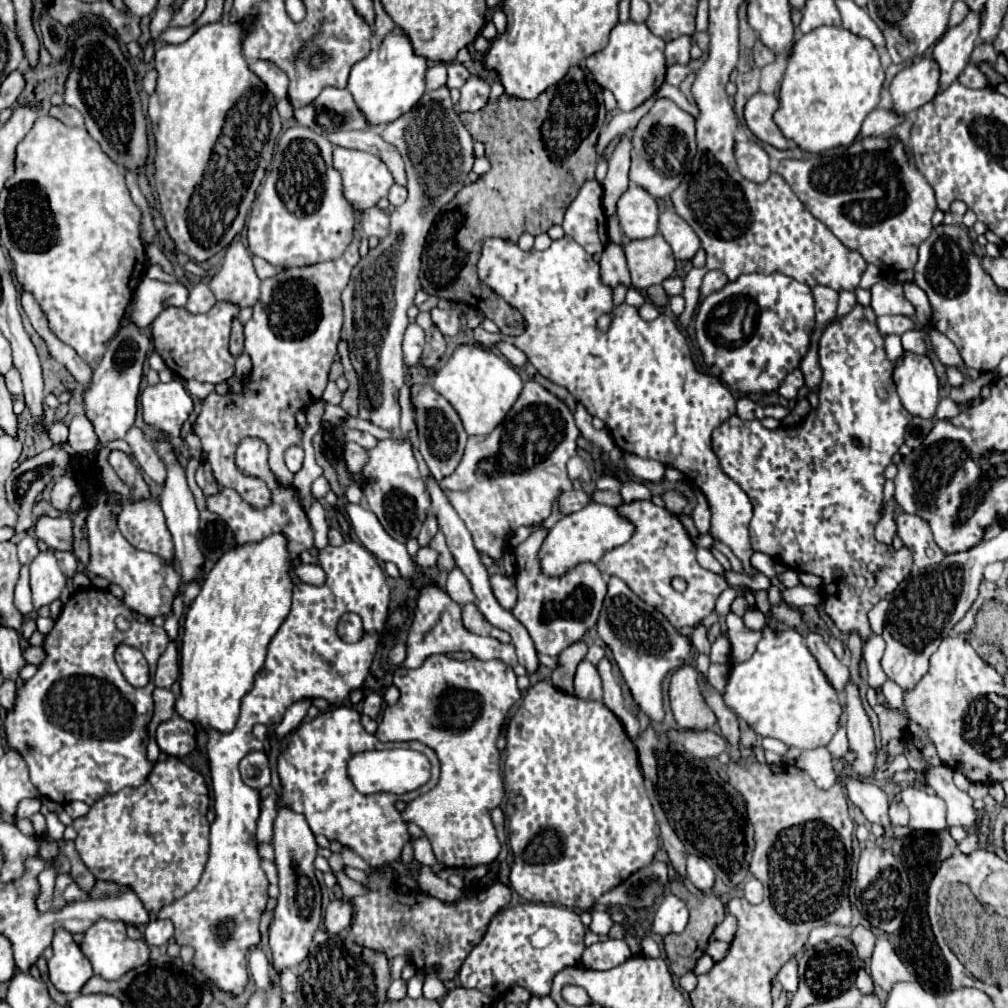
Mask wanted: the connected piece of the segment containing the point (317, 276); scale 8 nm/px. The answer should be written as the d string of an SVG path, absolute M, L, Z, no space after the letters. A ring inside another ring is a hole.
M358 226L354 230L354 240L344 252L342 258L324 262L324 264L312 264L304 268L284 268L278 276L262 280L260 300L254 306L252 318L244 326L246 334L246 350L252 358L252 374L248 376L248 382L242 392L242 396L236 394L226 394L218 396L212 392L204 402L202 402L202 412L194 424L194 432L202 440L202 448L208 452L208 460L212 464L214 476L220 486L224 488L234 488L246 502L250 502L256 508L264 508L270 504L270 490L264 480L246 476L244 472L238 470L236 466L236 448L246 436L256 436L268 446L268 464L270 470L276 474L278 482L288 486L292 484L292 472L284 464L284 450L292 444L300 444L300 432L296 430L296 420L294 414L298 410L304 410L304 406L316 402L322 398L322 392L328 382L328 372L332 366L332 360L336 356L336 344L340 340L342 332L342 302L340 302L340 292L348 284L352 268L358 264L360 254L358 254L358 244L360 244L360 232ZM274 294L280 294L280 334L272 330L270 326L270 306L274 302Z

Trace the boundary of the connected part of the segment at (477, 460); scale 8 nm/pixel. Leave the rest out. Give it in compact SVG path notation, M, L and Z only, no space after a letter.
M534 380L524 384L520 398L490 436L468 438L460 466L440 482L440 488L464 520L480 554L500 560L510 530L540 524L550 516L556 496L573 488L566 465L576 456L578 438L572 410Z

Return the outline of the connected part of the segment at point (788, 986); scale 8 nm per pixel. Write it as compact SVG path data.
M790 960L790 962L786 962L782 968L780 968L780 972L778 972L778 976L776 976L776 980L780 980L780 984L784 986L784 990L786 992L796 992L796 988L798 988L798 974L796 974L796 962L794 960Z

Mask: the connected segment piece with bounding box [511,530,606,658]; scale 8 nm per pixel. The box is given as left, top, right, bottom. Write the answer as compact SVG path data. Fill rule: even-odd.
M546 530L530 534L530 538L522 542L514 552L518 602L511 612L528 628L536 650L556 658L564 648L578 642L596 624L602 608L602 598L606 596L606 580L602 580L602 572L594 564L580 564L556 580L546 578L540 572L538 564L538 548L544 536Z

